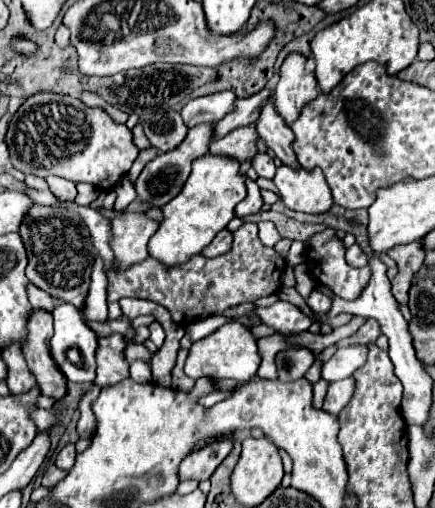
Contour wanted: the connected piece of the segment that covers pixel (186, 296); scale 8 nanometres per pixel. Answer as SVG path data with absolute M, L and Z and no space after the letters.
M242 224L234 232L232 248L216 258L192 256L180 266L166 266L152 256L130 268L120 268L112 264L106 272L108 278L108 302L118 302L120 298L144 298L164 306L178 326L186 326L196 318L206 318L220 314L230 306L242 302L254 302L262 296L276 294L282 276L282 256L274 248L264 248L258 238L256 224Z

